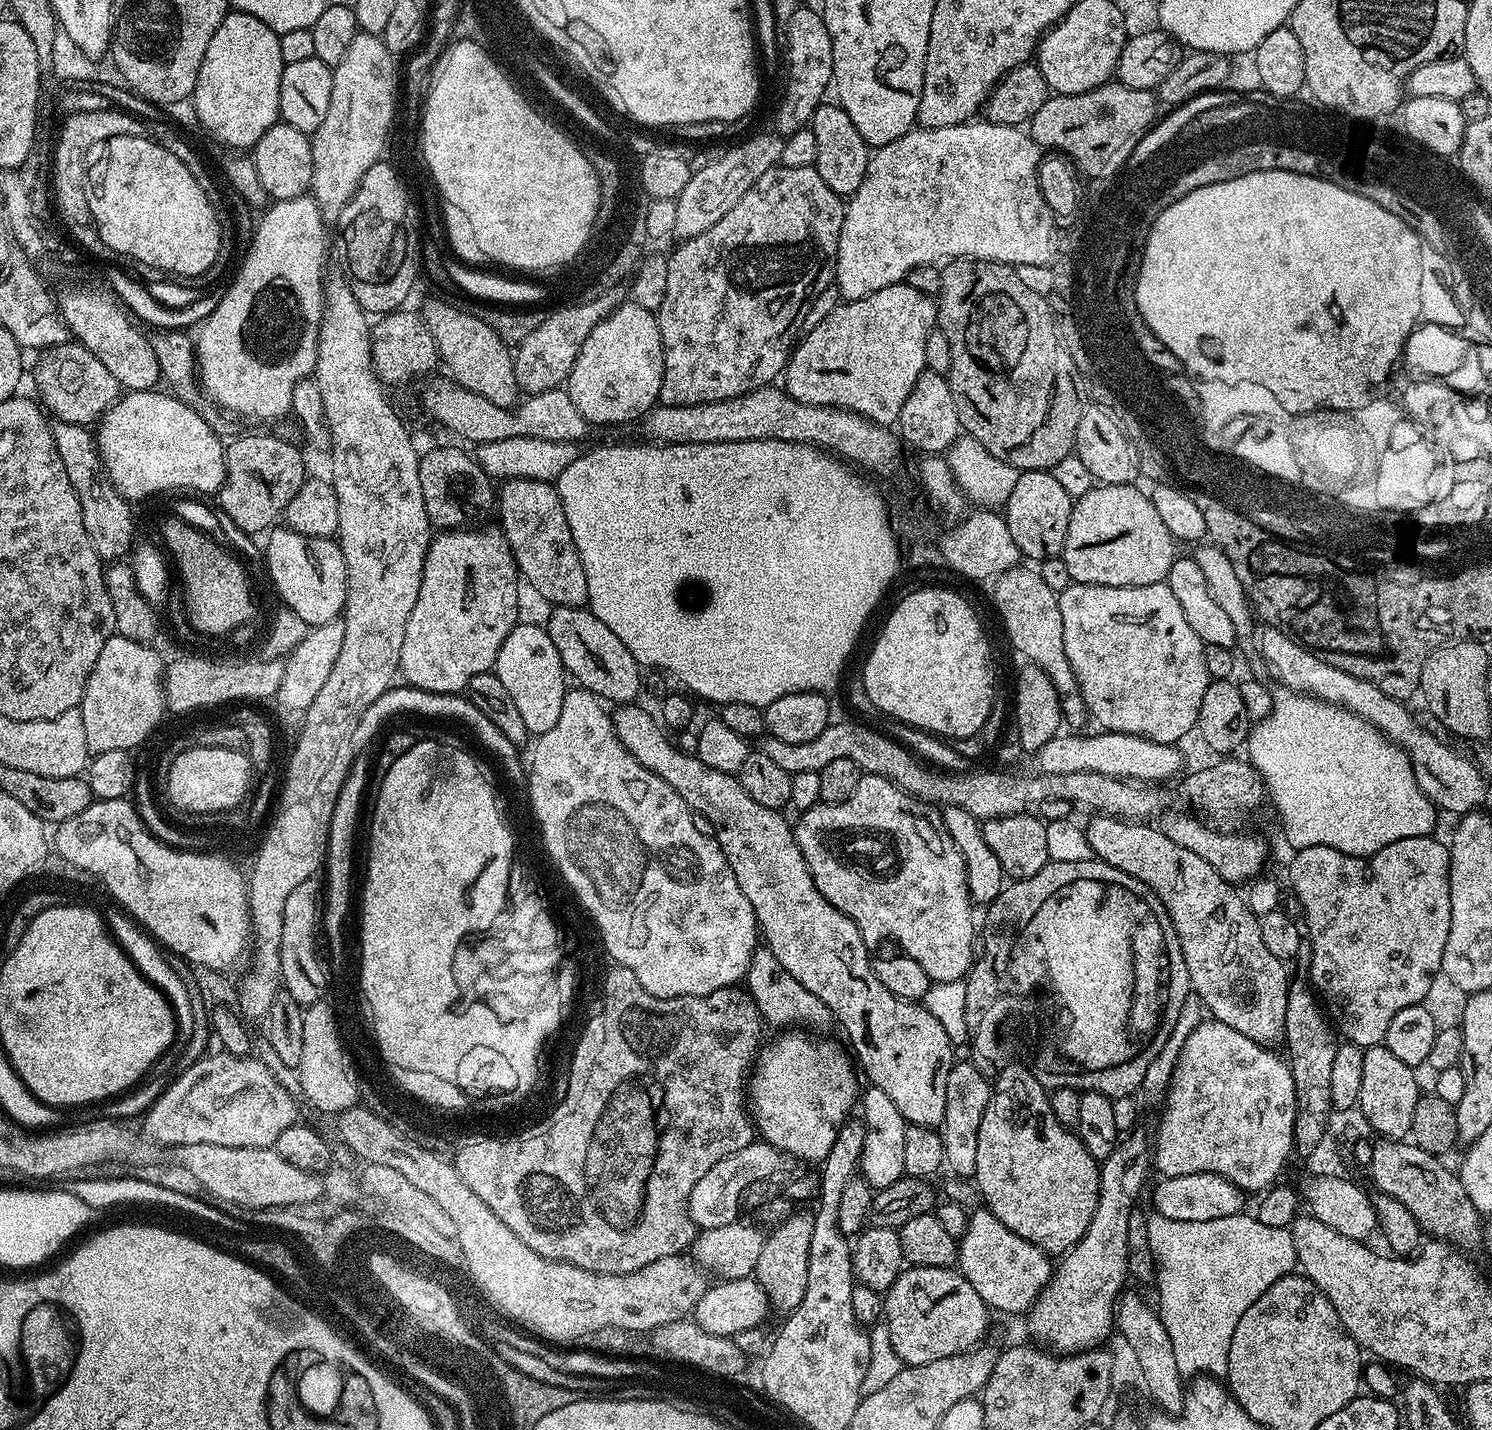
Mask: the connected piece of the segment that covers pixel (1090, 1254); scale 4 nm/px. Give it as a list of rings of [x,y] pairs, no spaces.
[[[1132,1130],[1127,1133],[1117,1143],[1116,1148],[1106,1157],[1100,1164],[1100,1197],[1098,1198],[1098,1206],[1094,1210],[1094,1218],[1090,1218],[1090,1226],[1086,1230],[1084,1237],[1074,1245],[1072,1249],[1063,1257],[1064,1260],[1055,1265],[1054,1271],[1051,1276],[1051,1280],[1040,1292],[1040,1296],[1033,1302],[1031,1311],[1027,1313],[1026,1319],[1028,1319],[1028,1332],[1033,1336],[1031,1339],[1035,1341],[1037,1345],[1047,1346],[1051,1351],[1057,1354],[1071,1354],[1074,1352],[1086,1352],[1097,1346],[1103,1345],[1104,1339],[1107,1338],[1111,1332],[1114,1332],[1114,1325],[1116,1322],[1116,1306],[1120,1298],[1121,1292],[1125,1291],[1126,1284],[1124,1279],[1128,1276],[1128,1231],[1132,1228],[1132,1207],[1136,1204],[1136,1199],[1140,1196],[1140,1191],[1144,1188],[1144,1183],[1148,1180],[1148,1168],[1150,1172],[1150,1140],[1143,1136],[1142,1133]]]

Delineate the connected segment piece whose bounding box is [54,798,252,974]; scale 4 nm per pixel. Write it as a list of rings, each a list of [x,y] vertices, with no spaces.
[[[93,799],[90,806],[86,806],[86,810],[82,810],[82,814],[74,814],[74,818],[66,818],[66,822],[55,825],[56,840],[54,836],[54,852],[72,862],[74,866],[80,867],[82,870],[88,870],[96,876],[97,881],[103,886],[110,895],[113,896],[115,903],[122,906],[123,911],[131,916],[149,936],[155,938],[173,957],[181,956],[184,960],[189,960],[192,966],[196,968],[209,968],[212,971],[227,973],[227,968],[232,968],[240,959],[243,958],[244,952],[249,951],[250,937],[252,934],[252,916],[248,912],[248,885],[246,883],[245,873],[240,873],[240,868],[235,864],[235,859],[229,860],[211,859],[207,860],[202,857],[198,850],[191,852],[179,852],[179,847],[173,846],[163,840],[158,840],[153,836],[148,828],[141,820],[139,812],[137,812],[135,803],[131,799],[119,800],[99,800]]]

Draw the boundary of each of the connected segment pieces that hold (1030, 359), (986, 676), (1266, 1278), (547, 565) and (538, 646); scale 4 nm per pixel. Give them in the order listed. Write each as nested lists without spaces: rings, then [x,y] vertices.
[[[956,258],[945,263],[940,273],[936,319],[942,334],[946,334],[946,339],[950,341],[952,361],[946,375],[950,394],[954,394],[954,406],[958,410],[961,429],[979,444],[986,446],[986,450],[990,450],[990,454],[994,454],[994,458],[1014,466],[1020,472],[1043,472],[1055,468],[1058,462],[1062,462],[1062,458],[1073,455],[1074,435],[1072,428],[1076,428],[1076,388],[1072,388],[1072,364],[1068,364],[1068,356],[1064,356],[1064,348],[1060,348],[1060,344],[1056,344],[1056,336],[1052,336],[1052,320],[1048,320],[1048,316],[1046,316],[1048,308],[1044,308],[1044,316],[1040,316],[1040,320],[1026,320],[1028,322],[1028,340],[1024,342],[1026,346],[1018,346],[1018,330],[1016,330],[1018,324],[1014,324],[1014,322],[1018,320],[1018,314],[1022,314],[1026,318],[1026,288],[1020,284],[1020,275],[1021,273],[1013,265],[999,264],[993,260]]]
[[[928,586],[908,592],[892,608],[862,677],[866,693],[880,714],[955,742],[983,733],[996,696],[996,676],[992,673],[992,648],[984,637],[984,628],[976,612],[948,586]]]
[[[1241,1214],[1239,1216],[1227,1216],[1226,1218],[1214,1218],[1210,1222],[1178,1222],[1174,1218],[1165,1216],[1149,1215],[1148,1220],[1148,1248],[1156,1259],[1156,1292],[1160,1295],[1158,1311],[1162,1322],[1166,1326],[1166,1334],[1170,1334],[1170,1342],[1174,1345],[1174,1359],[1178,1361],[1178,1370],[1185,1378],[1195,1378],[1205,1375],[1209,1378],[1224,1378],[1228,1374],[1228,1351],[1230,1350],[1230,1338],[1234,1338],[1234,1329],[1242,1319],[1242,1314],[1278,1282],[1278,1278],[1289,1275],[1297,1267],[1296,1251],[1294,1250],[1294,1238],[1288,1228],[1275,1228],[1264,1226],[1252,1214]]]
[[[514,478],[505,480],[498,488],[498,512],[500,508],[499,527],[504,529],[504,537],[516,559],[516,567],[525,585],[536,588],[536,592],[552,606],[570,606],[583,608],[588,603],[586,590],[586,570],[582,570],[582,558],[578,558],[578,550],[574,546],[574,538],[570,534],[570,522],[566,522],[566,510],[562,506],[560,496],[555,487],[547,480],[531,480],[530,478]]]
[[[517,623],[516,628],[506,634],[506,642],[502,642],[502,650],[498,650],[494,674],[502,686],[506,686],[528,733],[538,737],[546,734],[546,730],[558,722],[558,713],[562,711],[562,698],[566,691],[566,673],[554,642],[550,642],[547,627],[540,625],[539,628],[536,624],[524,623]]]

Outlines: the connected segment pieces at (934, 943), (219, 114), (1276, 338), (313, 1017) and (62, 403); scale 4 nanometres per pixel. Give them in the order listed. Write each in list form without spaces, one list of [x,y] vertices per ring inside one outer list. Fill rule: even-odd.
[[[864,774],[861,775],[858,787],[854,789],[854,794],[850,794],[850,798],[846,798],[846,802],[841,804],[821,802],[815,804],[813,808],[799,813],[795,817],[797,820],[794,820],[794,831],[798,850],[802,850],[802,858],[806,858],[806,866],[814,878],[814,886],[818,886],[822,898],[826,898],[826,902],[830,902],[830,906],[842,910],[842,914],[846,914],[846,918],[850,918],[854,922],[854,926],[858,926],[865,944],[875,946],[875,944],[882,943],[883,940],[893,940],[900,947],[897,949],[903,955],[914,958],[914,962],[918,962],[918,966],[922,966],[922,970],[926,970],[929,981],[954,982],[955,980],[964,980],[974,963],[972,943],[975,940],[977,943],[978,940],[978,924],[972,921],[974,905],[968,893],[966,866],[962,854],[958,850],[958,846],[954,846],[954,842],[943,823],[937,817],[935,820],[928,811],[930,811],[928,804],[917,800],[908,792],[904,792],[894,781],[888,780],[885,776]]]
[[[230,10],[222,18],[222,26],[218,26],[218,30],[214,30],[214,38],[210,38],[210,46],[206,46],[206,58],[202,58],[202,66],[198,70],[198,82],[194,86],[190,97],[190,105],[196,111],[196,116],[200,119],[200,124],[217,140],[220,144],[225,144],[228,150],[250,150],[258,142],[258,138],[262,138],[262,134],[266,134],[266,130],[270,130],[270,126],[280,120],[280,87],[282,86],[282,70],[284,63],[282,62],[282,49],[278,47],[280,37],[274,30],[270,30],[270,26],[266,26],[266,22],[258,22],[258,18],[254,18],[254,14],[246,14],[245,12],[237,12]]]
[[[1282,169],[1246,173],[1233,180],[1202,186],[1186,194],[1182,206],[1156,216],[1136,275],[1139,312],[1162,343],[1174,346],[1174,351],[1182,354],[1185,362],[1190,362],[1192,372],[1204,372],[1204,376],[1264,376],[1264,384],[1272,384],[1272,392],[1288,392],[1288,400],[1296,400],[1296,408],[1313,408],[1314,402],[1322,406],[1335,402],[1335,408],[1353,408],[1373,395],[1376,376],[1384,376],[1380,368],[1384,368],[1385,360],[1392,360],[1394,350],[1408,329],[1408,312],[1416,312],[1416,248],[1421,243],[1415,229],[1403,218],[1329,180]]]
[[[309,1004],[304,1008],[302,1018],[302,1062],[299,1066],[301,1078],[301,1090],[303,1099],[309,1100],[320,1112],[333,1112],[339,1114],[348,1108],[357,1107],[360,1104],[355,1097],[355,1081],[343,1052],[340,1051],[339,1041],[336,1041],[335,1027],[332,1012],[324,1005]],[[312,1056],[328,1056],[328,1058],[312,1058]],[[326,1060],[326,1062],[324,1062]]]
[[[73,340],[43,349],[39,353],[34,378],[38,390],[37,397],[45,409],[61,423],[91,425],[105,410],[115,404],[122,389],[110,370],[81,344]]]

